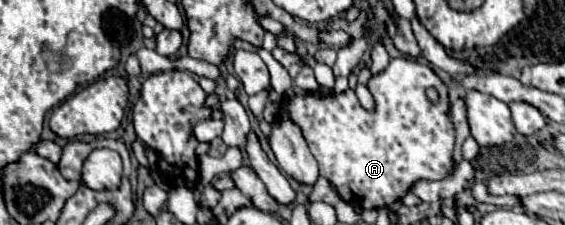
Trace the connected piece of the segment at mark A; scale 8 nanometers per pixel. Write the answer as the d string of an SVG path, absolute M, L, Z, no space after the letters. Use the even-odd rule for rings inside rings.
M391 59L385 71L373 75L369 79L369 91L375 99L375 111L369 113L361 109L355 91L345 91L341 95L321 97L315 93L307 93L305 97L291 99L281 105L279 117L293 117L309 143L313 157L319 163L321 175L335 187L341 199L345 199L353 207L361 209L379 209L387 207L393 201L401 199L417 179L433 179L441 181L453 175L453 147L455 147L455 129L449 119L449 101L447 101L447 85L425 65L413 59ZM433 87L439 99L433 103L427 97L427 89Z

